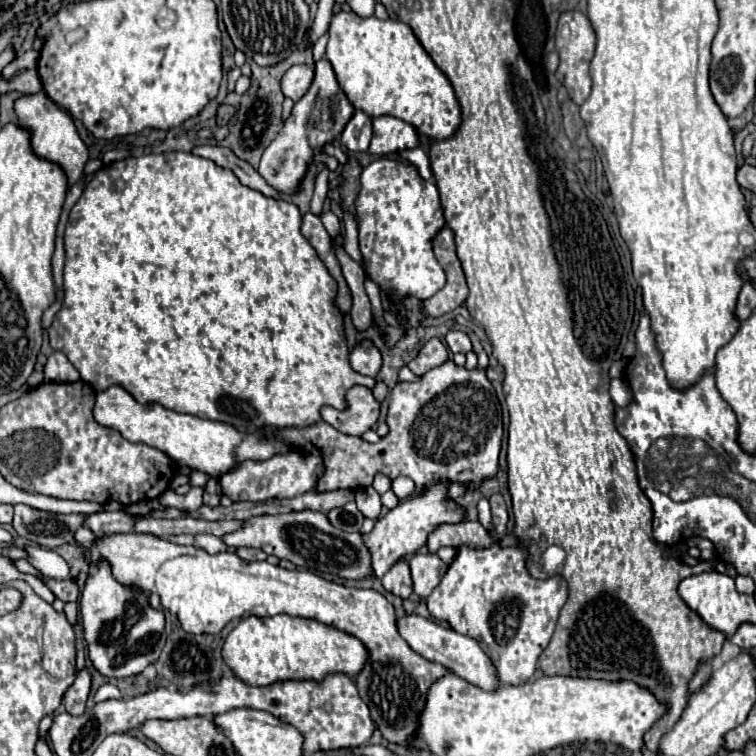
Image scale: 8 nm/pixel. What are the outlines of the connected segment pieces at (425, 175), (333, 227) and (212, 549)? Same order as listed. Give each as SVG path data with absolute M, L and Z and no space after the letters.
M416 147L416 149L408 149L408 151L402 151L400 157L406 159L406 161L410 161L410 163L418 169L418 173L420 173L422 179L426 179L426 181L432 179L432 169L430 169L428 155L426 155L420 147Z
M328 211L328 213L322 213L320 219L322 219L328 235L330 235L332 241L334 241L334 239L338 237L338 233L340 233L340 221L338 221L338 217L336 217L332 211Z
M178 535L178 537L168 537L172 543L178 543L178 545L192 545L192 547L200 547L204 549L206 553L214 555L214 553L222 553L226 551L226 545L220 537L214 537L214 535Z

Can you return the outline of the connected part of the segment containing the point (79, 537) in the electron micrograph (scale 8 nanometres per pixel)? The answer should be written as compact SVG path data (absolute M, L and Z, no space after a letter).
M80 527L80 531L76 531L76 535L74 535L74 539L76 539L76 543L80 545L80 547L88 547L94 539L96 539L96 535L88 529L88 527Z

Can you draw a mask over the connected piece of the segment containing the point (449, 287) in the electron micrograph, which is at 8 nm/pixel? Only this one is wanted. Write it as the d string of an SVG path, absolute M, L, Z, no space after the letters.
M448 261L446 263L446 285L430 299L422 301L422 313L426 317L442 317L450 311L454 311L456 307L464 305L466 297L468 297L468 287L466 287L466 279L462 273L460 263Z

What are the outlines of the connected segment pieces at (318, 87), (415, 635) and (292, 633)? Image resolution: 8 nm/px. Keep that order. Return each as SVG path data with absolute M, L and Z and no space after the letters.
M320 59L314 69L314 81L308 89L308 93L294 103L292 115L282 125L278 137L272 141L272 147L268 147L260 159L258 173L282 195L290 195L296 191L298 181L306 173L306 165L312 159L314 153L320 153L322 145L334 141L340 137L342 129L354 115L352 103L346 99L344 91L340 89L336 75L332 71L332 65L328 59Z
M410 613L410 615L404 615L398 619L398 633L408 641L408 645L420 653L422 657L426 657L428 661L434 661L434 663L440 663L444 665L446 669L450 669L454 675L462 677L464 681L484 689L484 691L492 691L496 689L500 683L498 683L498 677L494 675L494 665L490 663L488 655L480 649L478 641L474 641L472 637L466 637L466 635L460 635L452 629L444 629L440 625L436 625L434 621L428 621L416 613Z
M274 615L266 619L250 617L240 621L240 625L224 641L222 657L244 683L264 687L278 681L322 683L328 675L336 673L344 673L350 679L356 679L368 661L368 647L364 647L364 643L360 643L360 639L354 635L314 619Z

